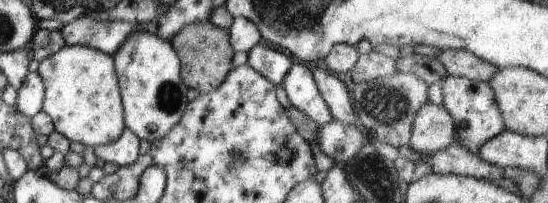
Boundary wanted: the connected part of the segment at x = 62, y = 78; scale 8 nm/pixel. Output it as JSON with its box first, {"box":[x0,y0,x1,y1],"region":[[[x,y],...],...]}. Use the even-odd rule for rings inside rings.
{"box":[37,45,126,147],"region":[[[66,45],[41,60],[37,74],[43,80],[46,91],[42,112],[51,118],[54,131],[64,135],[70,142],[78,142],[86,147],[106,146],[123,135],[126,130],[124,109],[113,56],[87,46]]]}

